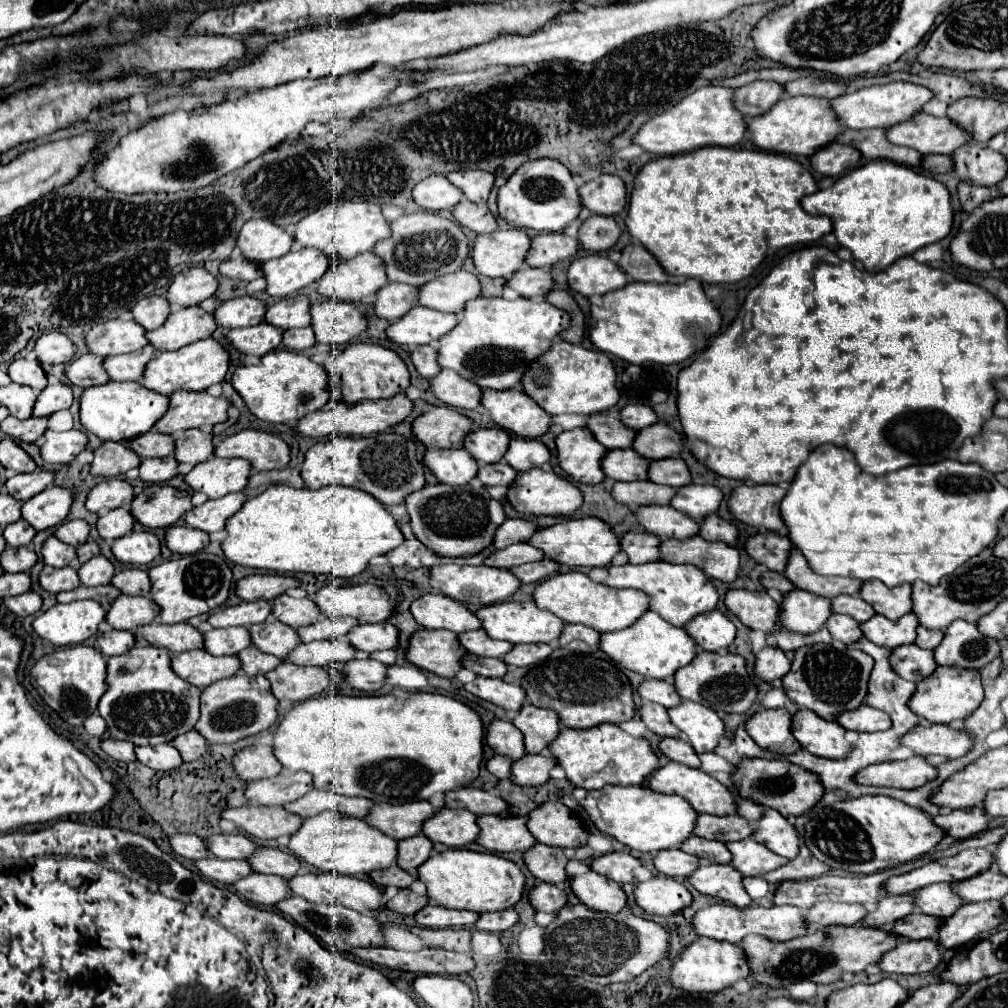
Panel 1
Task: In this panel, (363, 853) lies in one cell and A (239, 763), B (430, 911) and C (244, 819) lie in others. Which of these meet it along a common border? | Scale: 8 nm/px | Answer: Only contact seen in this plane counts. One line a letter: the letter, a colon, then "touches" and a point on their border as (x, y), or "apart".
A: apart
B: apart
C: touches (299, 827)

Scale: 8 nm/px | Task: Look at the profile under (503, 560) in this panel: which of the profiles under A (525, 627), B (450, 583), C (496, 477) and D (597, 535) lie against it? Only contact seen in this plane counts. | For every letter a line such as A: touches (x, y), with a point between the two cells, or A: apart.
A: apart
B: touches (496, 567)
C: apart
D: touches (537, 547)

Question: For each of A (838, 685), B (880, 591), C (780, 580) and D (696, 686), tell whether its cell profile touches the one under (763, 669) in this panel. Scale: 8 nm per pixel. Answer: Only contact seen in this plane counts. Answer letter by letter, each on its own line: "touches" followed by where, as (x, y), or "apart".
A: touches (789, 669)
B: apart
C: apart
D: touches (755, 676)

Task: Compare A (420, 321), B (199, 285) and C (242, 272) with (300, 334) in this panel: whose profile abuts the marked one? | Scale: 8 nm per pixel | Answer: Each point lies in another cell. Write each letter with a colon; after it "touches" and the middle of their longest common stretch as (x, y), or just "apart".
A: apart
B: apart
C: apart

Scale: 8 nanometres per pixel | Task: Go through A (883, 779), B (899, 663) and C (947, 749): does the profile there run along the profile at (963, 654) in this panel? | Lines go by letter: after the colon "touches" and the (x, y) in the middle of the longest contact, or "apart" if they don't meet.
A: apart
B: touches (934, 658)
C: apart

